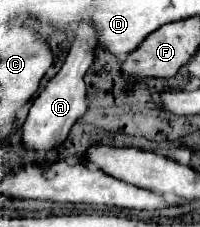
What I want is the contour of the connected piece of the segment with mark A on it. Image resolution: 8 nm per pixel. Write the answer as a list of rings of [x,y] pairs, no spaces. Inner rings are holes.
[[[81,23],[75,29],[75,43],[61,67],[61,71],[47,83],[47,87],[37,95],[37,99],[33,101],[27,121],[23,125],[23,147],[29,151],[51,151],[55,147],[59,147],[71,127],[85,115],[87,111],[87,97],[85,97],[85,83],[83,83],[83,75],[89,69],[89,65],[93,63],[93,55],[95,55],[95,29],[89,23]]]

